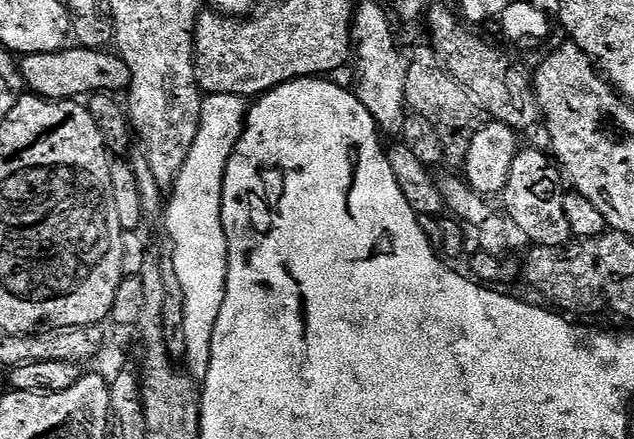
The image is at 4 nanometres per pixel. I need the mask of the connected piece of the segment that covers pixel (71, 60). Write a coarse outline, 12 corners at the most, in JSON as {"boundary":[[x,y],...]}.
{"boundary":[[80,45],[26,54],[24,86],[49,101],[131,83],[123,57]]}

